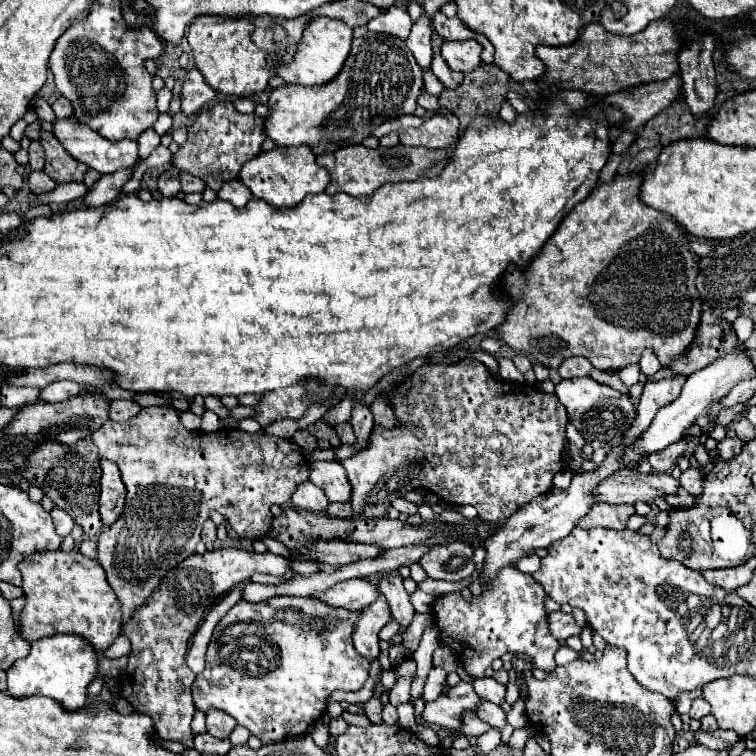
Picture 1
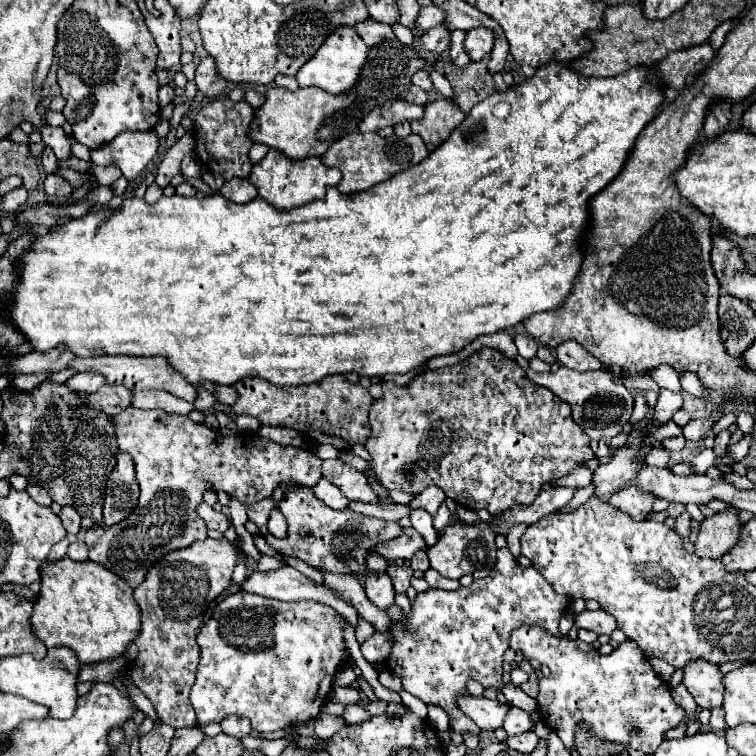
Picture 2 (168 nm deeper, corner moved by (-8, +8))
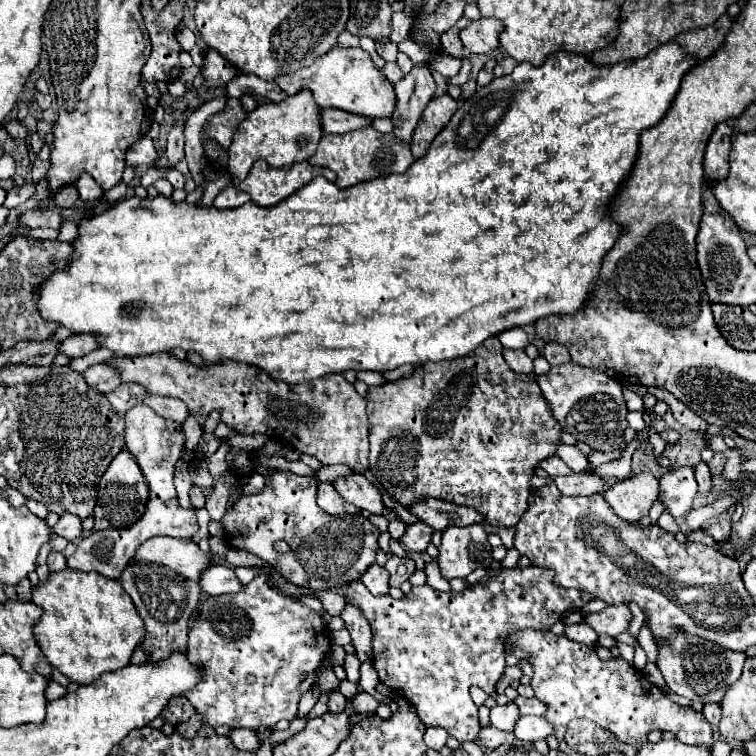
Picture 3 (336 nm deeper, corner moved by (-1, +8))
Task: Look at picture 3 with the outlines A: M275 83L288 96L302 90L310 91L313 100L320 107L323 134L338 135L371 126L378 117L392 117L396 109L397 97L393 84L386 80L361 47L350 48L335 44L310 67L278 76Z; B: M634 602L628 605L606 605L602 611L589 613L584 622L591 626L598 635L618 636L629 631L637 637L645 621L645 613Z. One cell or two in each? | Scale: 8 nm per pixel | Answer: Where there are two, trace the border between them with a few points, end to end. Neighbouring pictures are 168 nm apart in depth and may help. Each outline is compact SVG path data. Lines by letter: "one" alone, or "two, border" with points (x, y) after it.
A: two, border (320, 108), (333, 107), (374, 119)
B: two, border (628, 605), (632, 617), (627, 630)

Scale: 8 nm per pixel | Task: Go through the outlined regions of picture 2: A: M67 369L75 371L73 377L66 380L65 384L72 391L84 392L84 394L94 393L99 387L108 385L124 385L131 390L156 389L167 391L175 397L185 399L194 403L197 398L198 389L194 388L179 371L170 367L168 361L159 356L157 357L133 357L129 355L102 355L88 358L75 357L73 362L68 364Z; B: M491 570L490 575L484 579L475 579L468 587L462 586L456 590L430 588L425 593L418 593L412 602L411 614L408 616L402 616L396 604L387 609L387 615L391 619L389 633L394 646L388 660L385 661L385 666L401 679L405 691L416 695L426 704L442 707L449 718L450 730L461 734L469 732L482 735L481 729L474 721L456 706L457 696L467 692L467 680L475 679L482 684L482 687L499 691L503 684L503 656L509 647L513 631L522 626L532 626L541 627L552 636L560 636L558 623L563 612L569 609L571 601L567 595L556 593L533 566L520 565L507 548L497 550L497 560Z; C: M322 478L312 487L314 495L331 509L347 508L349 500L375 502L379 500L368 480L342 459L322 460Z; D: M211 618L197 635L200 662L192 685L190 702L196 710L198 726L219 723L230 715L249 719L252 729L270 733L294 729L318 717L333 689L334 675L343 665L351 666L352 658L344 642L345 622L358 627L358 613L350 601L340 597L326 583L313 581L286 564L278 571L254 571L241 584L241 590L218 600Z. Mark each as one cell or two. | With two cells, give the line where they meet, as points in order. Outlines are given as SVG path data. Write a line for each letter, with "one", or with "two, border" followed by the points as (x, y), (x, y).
A: two, border (75, 373), (82, 371), (98, 372), (103, 376), (105, 383)
B: one
C: two, border (322, 477), (329, 480), (349, 499)
D: two, border (241, 590), (285, 601), (316, 600), (331, 606), (345, 621)

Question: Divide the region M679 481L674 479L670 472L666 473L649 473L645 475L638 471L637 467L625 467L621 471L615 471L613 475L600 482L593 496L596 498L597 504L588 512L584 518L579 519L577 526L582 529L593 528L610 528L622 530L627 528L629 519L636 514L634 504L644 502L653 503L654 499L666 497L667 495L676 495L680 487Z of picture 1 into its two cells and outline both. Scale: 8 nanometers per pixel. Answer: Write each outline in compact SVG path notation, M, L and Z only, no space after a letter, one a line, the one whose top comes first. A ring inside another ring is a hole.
M625 467L600 482L593 496L597 503L634 505L643 501L651 504L654 499L676 495L680 486L670 472L645 475L637 467Z
M597 503L577 526L582 529L610 528L622 530L627 528L629 519L636 514L634 505Z

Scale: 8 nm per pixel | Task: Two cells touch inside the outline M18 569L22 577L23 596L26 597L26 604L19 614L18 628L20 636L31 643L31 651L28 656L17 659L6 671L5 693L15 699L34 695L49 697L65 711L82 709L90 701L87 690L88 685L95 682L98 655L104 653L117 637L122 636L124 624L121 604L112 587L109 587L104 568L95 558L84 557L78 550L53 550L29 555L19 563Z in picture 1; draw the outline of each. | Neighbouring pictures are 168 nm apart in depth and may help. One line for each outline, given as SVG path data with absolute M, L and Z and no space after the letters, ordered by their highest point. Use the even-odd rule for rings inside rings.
M61 550L44 551L29 555L19 563L18 567L23 584L23 596L26 604L19 614L19 633L28 643L34 643L44 637L56 634L76 635L88 642L95 649L96 654L104 653L117 637L122 636L124 628L121 604L116 594L109 587L105 578L104 568L97 563L95 558L81 555L78 550L64 552Z
M56 634L44 637L32 643L28 656L17 659L6 671L5 693L15 699L41 695L57 701L61 710L77 711L87 706L90 701L87 690L88 685L95 682L98 669L97 658L95 649L76 635Z

